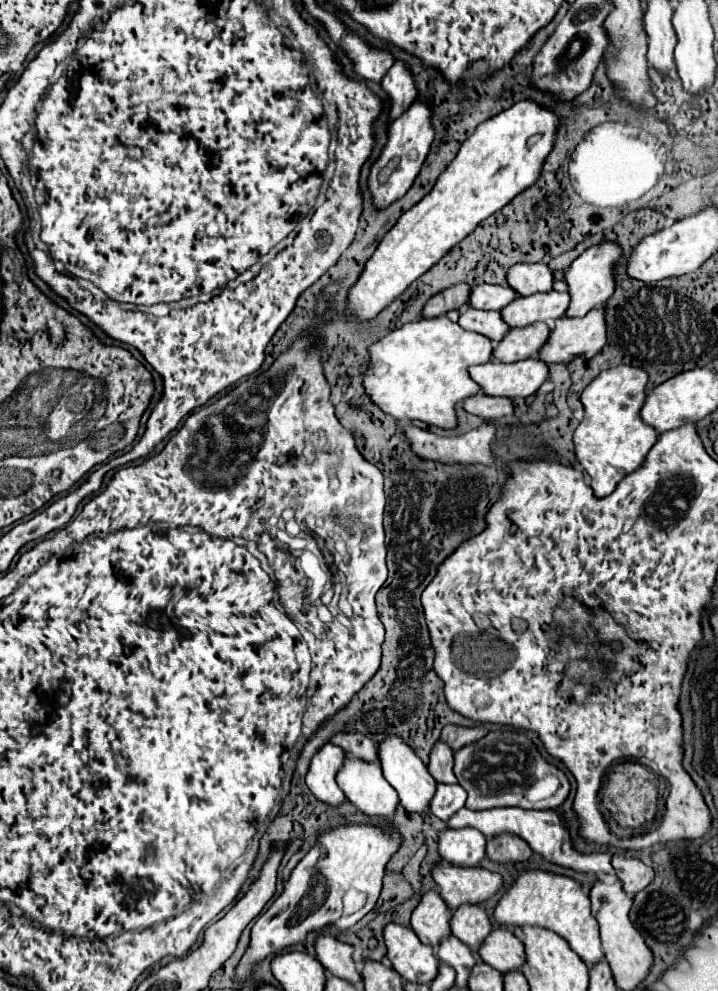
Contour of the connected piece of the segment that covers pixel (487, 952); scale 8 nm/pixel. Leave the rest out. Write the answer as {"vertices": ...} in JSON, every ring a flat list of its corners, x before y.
{"vertices":[[494,929,486,943,482,943,482,949,478,951,482,955,482,961,490,967,498,969,502,975,506,971,520,971,522,963,526,961,524,943,508,929]]}

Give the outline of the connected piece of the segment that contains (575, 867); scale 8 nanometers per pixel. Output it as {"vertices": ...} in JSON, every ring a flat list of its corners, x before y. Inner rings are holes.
{"vertices":[[462,807,458,813,454,813,448,819,448,827,450,829,462,829,462,827,474,827,480,833,484,833,486,837,498,837,502,833,514,833,520,839,524,839,534,853,542,855,546,861,572,869,572,871,580,871,580,873,594,873,594,875,604,875,604,873,614,873,612,867,612,855,610,853,588,853,582,855,578,851,572,849,572,841,568,835,568,829,564,825,564,821,554,813,554,811,526,811,526,809,518,809,518,807,494,807,494,809,486,809,486,811,472,811,468,807]]}

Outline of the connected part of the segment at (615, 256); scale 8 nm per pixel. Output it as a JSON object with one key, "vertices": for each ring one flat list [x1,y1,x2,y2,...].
{"vertices":[[602,241,600,245,592,245,580,257,574,259,564,279,568,283,568,293,572,297,570,307,566,311,568,317,582,317,590,309,600,307,610,299,610,295,614,293,614,275,620,259,622,259,622,247,616,241]]}

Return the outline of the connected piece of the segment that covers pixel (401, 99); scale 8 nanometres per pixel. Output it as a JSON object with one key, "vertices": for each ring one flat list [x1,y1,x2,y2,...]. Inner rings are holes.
{"vertices":[[394,63,390,67,390,71,384,75,380,85,386,91,386,95,390,97,388,117,390,117,390,123,392,123,402,113,406,113,406,109,414,103,414,99,416,99,414,79,412,79,410,71,402,63]]}

